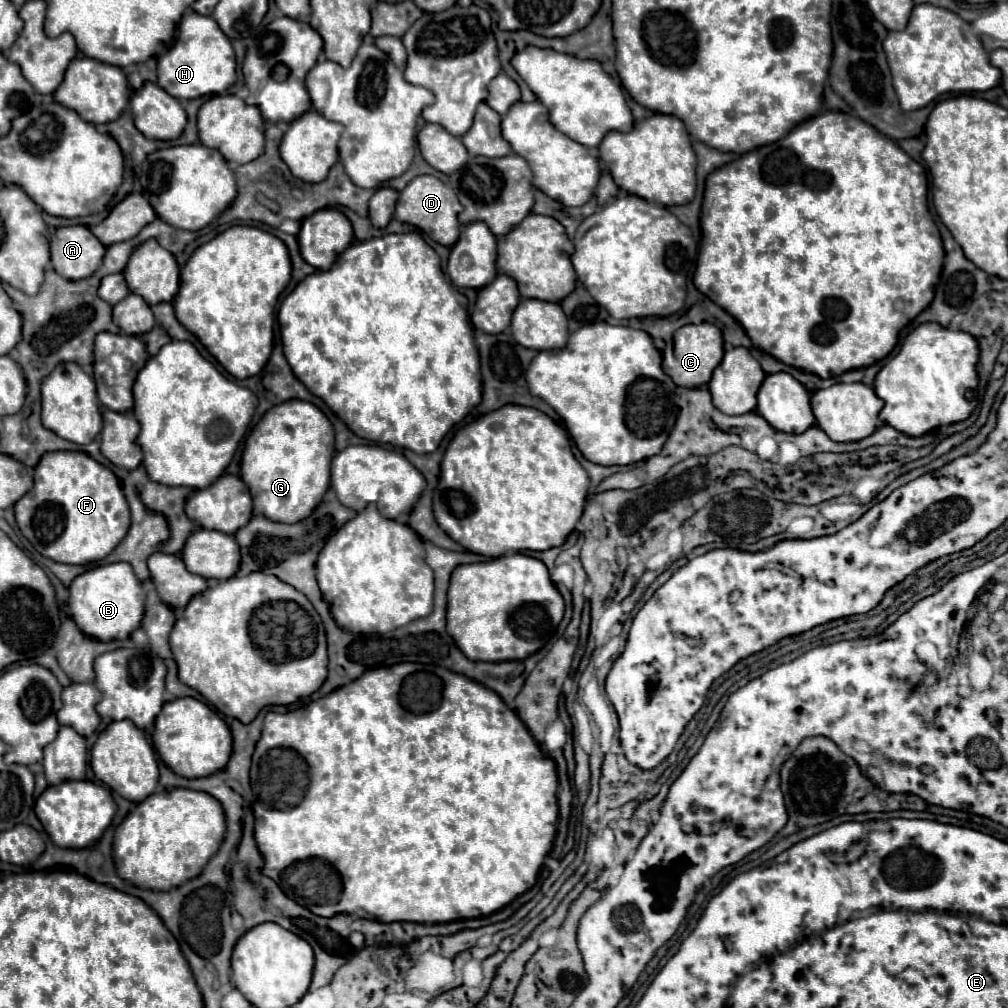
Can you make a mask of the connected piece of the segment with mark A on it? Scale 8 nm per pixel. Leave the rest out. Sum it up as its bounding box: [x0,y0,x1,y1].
[51,226,105,280]

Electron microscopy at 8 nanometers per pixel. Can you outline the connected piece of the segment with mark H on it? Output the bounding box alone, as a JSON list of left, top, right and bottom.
[157,12,235,100]

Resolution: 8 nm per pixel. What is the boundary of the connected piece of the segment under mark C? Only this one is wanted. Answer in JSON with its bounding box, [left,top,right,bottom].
[662,324,723,388]

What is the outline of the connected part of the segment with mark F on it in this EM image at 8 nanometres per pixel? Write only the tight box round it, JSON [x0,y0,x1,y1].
[15,450,131,564]

